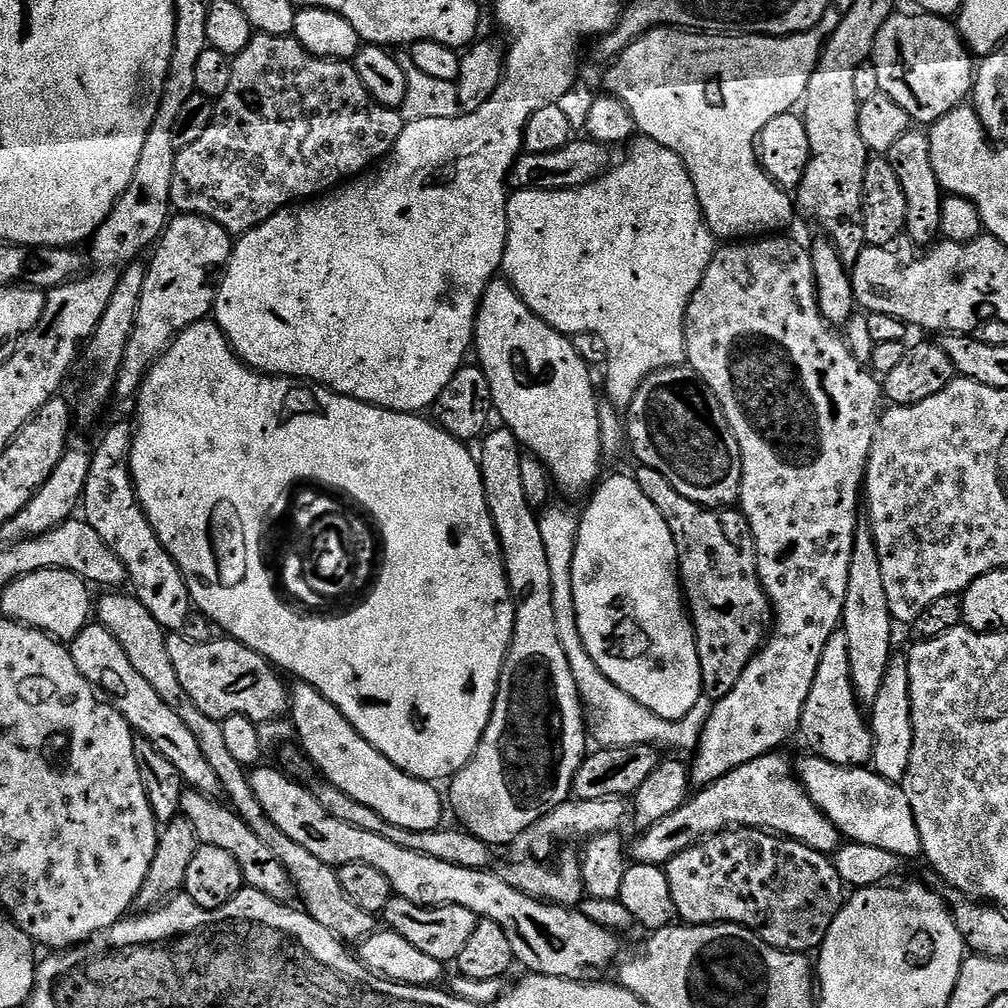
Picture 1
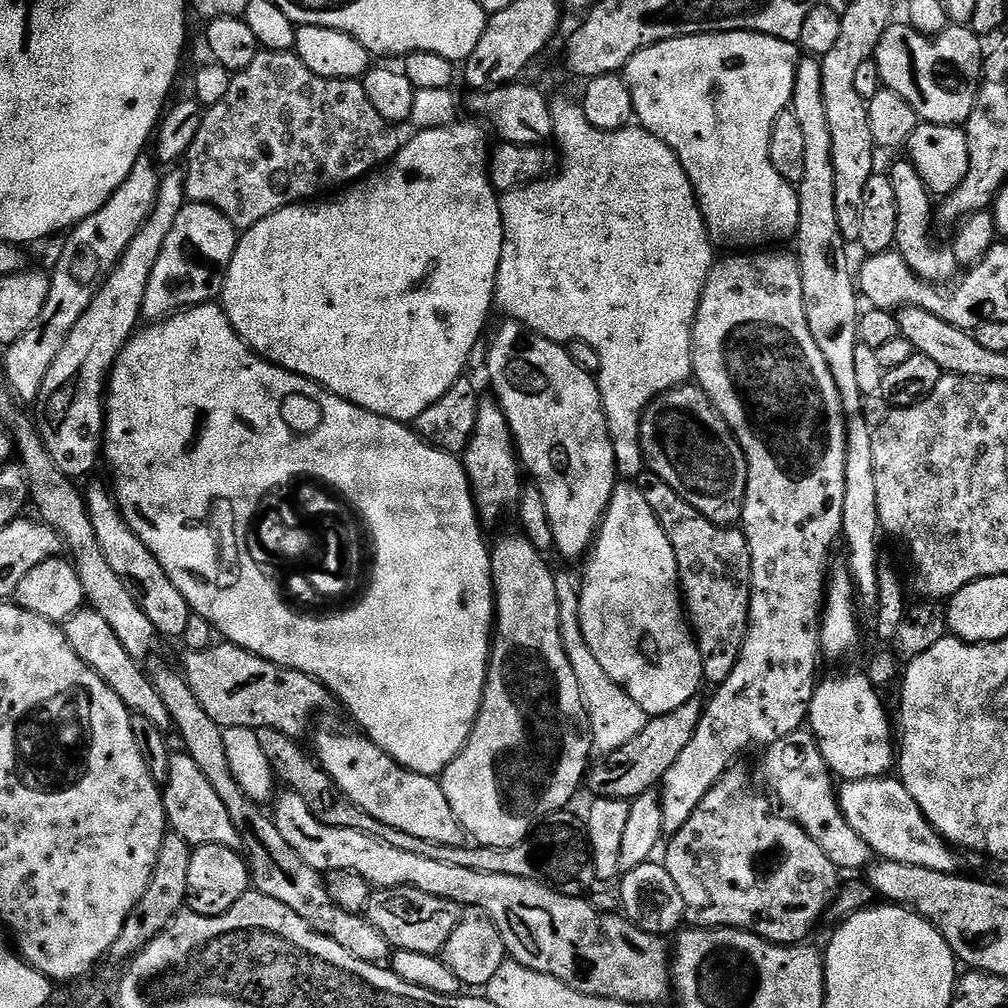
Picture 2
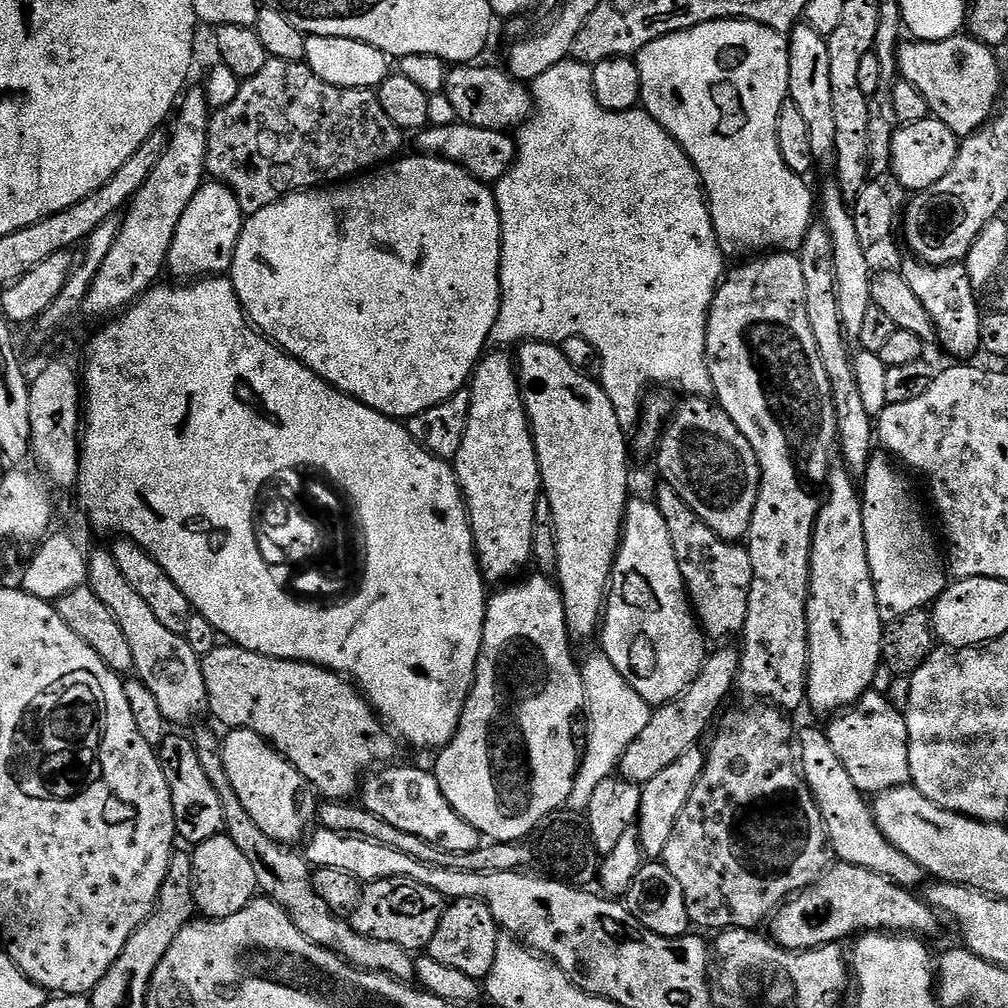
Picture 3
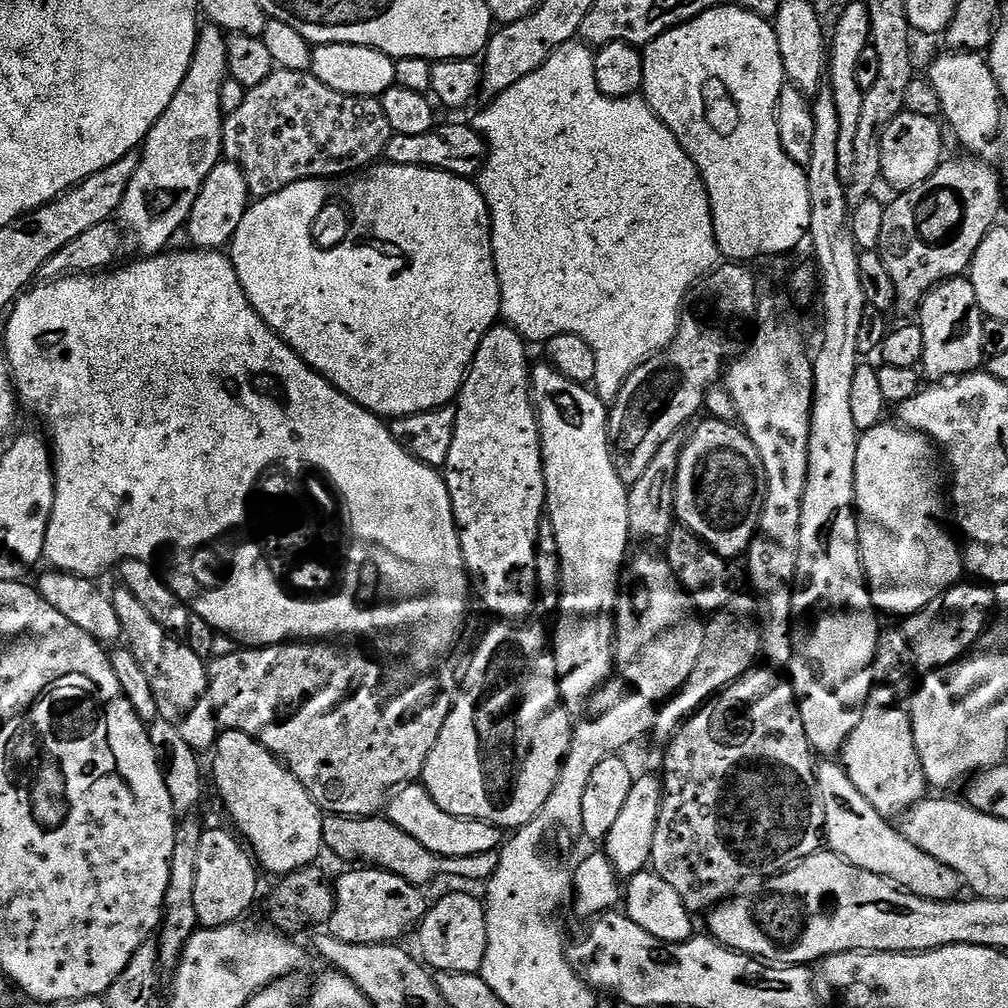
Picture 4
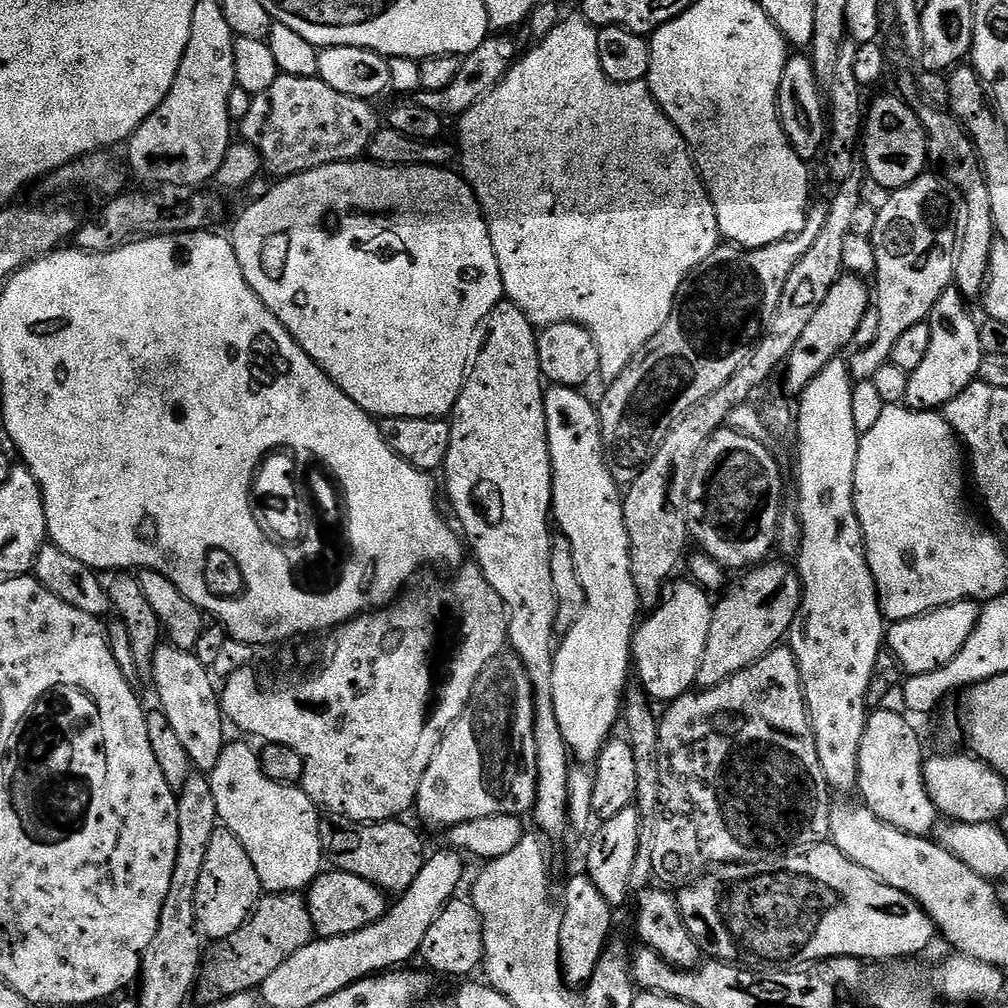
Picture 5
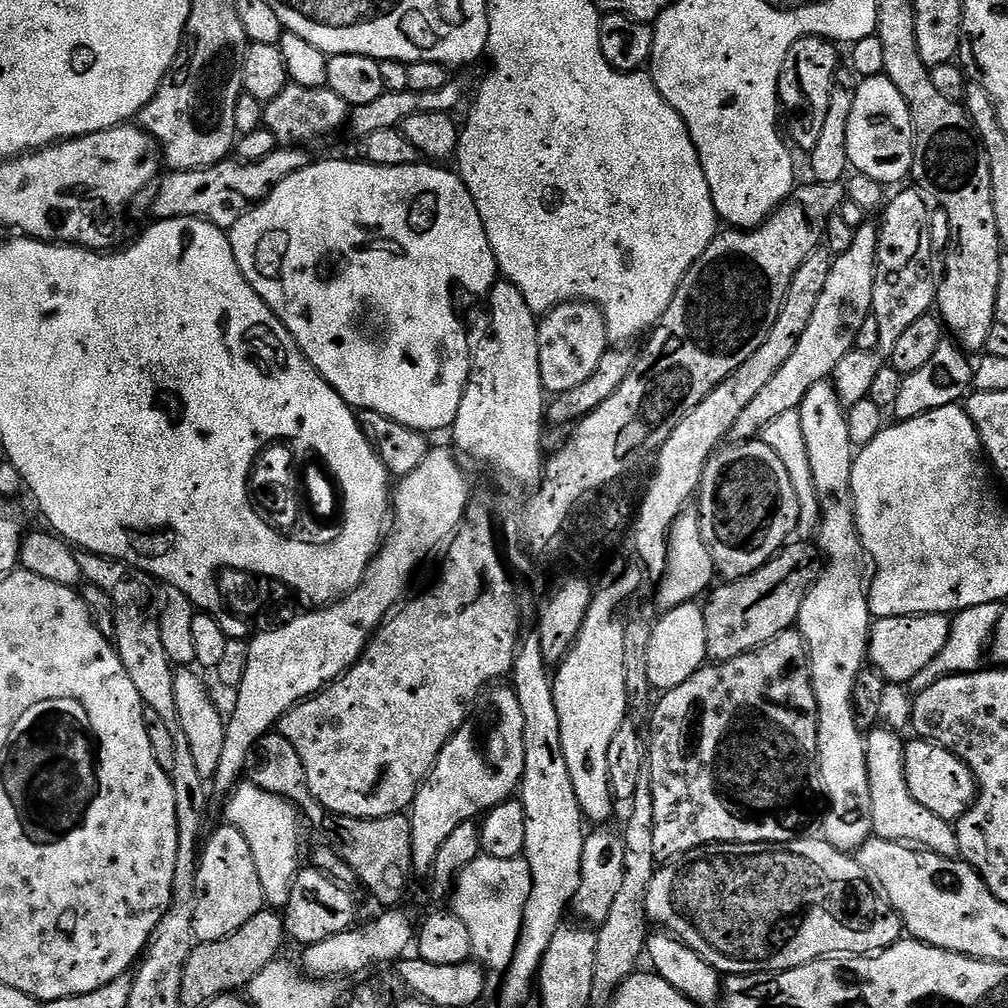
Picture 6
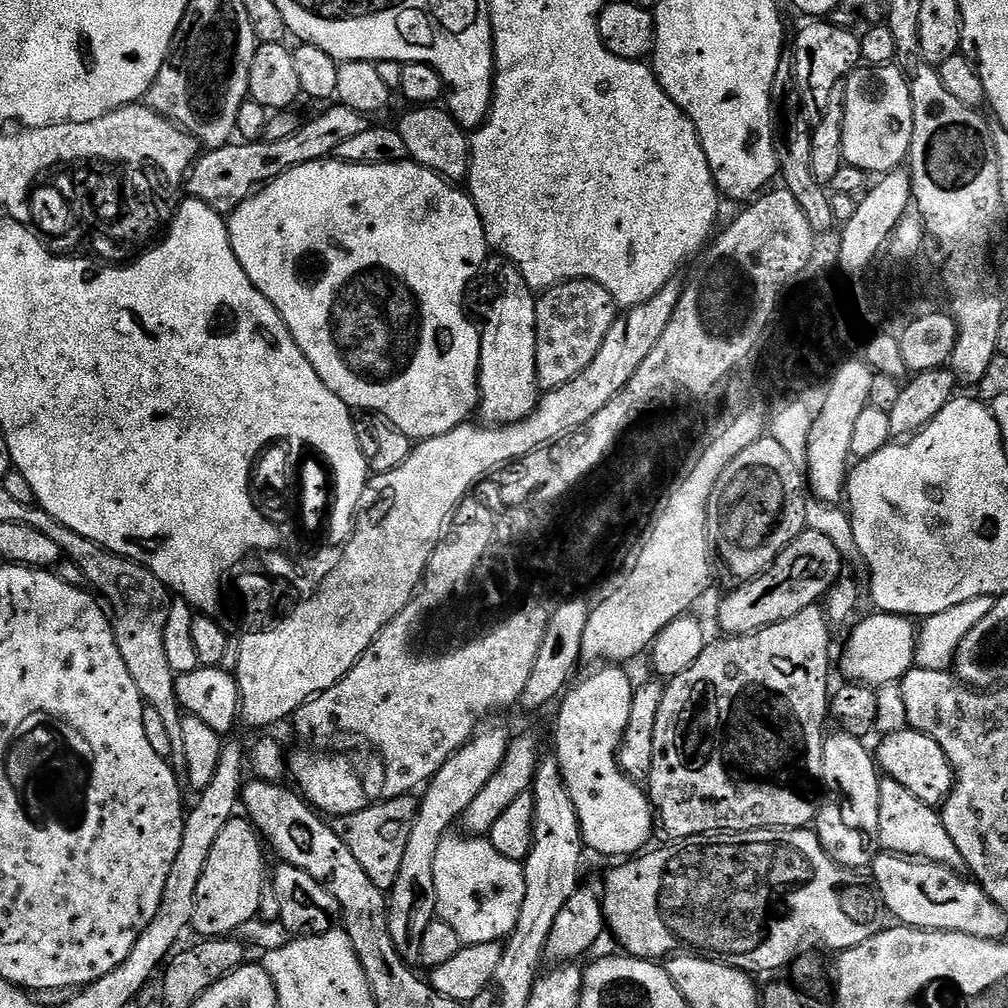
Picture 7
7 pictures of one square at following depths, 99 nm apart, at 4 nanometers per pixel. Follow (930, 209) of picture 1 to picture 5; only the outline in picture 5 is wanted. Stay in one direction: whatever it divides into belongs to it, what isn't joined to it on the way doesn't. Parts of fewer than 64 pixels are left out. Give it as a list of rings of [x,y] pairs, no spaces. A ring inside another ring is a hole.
[[[956,287],[947,288],[938,298],[934,310],[927,318],[930,326],[930,347],[926,349],[926,359],[918,365],[918,370],[910,373],[910,386],[906,386],[904,404],[918,412],[943,409],[962,390],[977,383],[982,358],[982,338],[980,324],[967,308],[966,298]]]

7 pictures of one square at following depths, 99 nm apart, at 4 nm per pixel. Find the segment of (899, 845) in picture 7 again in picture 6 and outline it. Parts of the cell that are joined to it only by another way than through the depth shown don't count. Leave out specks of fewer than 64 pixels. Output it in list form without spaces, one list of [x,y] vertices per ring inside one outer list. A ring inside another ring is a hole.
[[[877,726],[866,736],[866,770],[870,778],[873,837],[878,840],[899,840],[943,856],[959,857],[960,847],[955,827],[949,821],[938,818],[938,814],[926,810],[926,806],[922,806],[922,802],[918,802],[914,794],[910,794],[904,765],[905,737],[902,738],[884,727]]]

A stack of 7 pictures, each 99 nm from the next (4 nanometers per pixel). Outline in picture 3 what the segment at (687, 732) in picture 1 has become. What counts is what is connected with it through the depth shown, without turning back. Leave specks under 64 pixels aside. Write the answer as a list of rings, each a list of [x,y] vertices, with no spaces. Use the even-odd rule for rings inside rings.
[[[603,654],[592,656],[588,661],[583,661],[584,673],[584,698],[586,701],[586,724],[588,720],[588,744],[583,745],[580,767],[576,770],[576,781],[568,799],[571,811],[583,813],[588,807],[590,797],[598,782],[609,779],[617,771],[622,754],[626,754],[626,746],[646,730],[646,722],[650,722],[654,708],[647,704],[614,670],[614,662]]]

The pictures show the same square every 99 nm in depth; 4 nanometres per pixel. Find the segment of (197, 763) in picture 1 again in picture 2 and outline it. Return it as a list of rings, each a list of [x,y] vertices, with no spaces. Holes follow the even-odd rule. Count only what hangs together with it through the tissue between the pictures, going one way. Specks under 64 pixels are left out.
[[[85,606],[68,620],[63,621],[62,627],[74,654],[78,654],[78,658],[82,658],[82,662],[90,665],[107,682],[110,690],[114,690],[114,694],[118,694],[118,698],[122,698],[122,702],[129,710],[137,716],[150,718],[150,722],[154,722],[162,730],[167,729],[167,725],[173,723],[166,702],[162,702],[149,673],[147,676],[140,669],[143,667],[134,657],[126,654],[126,646],[122,646],[122,642],[118,642],[118,634],[114,634],[114,630],[110,630],[110,626],[106,623],[106,618],[102,618],[102,614],[98,614],[90,606]]]

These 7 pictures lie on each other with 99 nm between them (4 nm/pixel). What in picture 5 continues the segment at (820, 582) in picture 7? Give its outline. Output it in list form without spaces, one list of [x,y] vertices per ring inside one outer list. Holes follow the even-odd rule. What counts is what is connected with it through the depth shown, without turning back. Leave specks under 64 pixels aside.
[[[764,562],[745,571],[744,580],[738,581],[736,585],[733,583],[715,601],[706,650],[698,666],[698,678],[695,682],[697,689],[713,688],[726,678],[738,674],[738,670],[746,670],[751,664],[758,662],[758,658],[777,647],[783,641],[780,640],[783,636],[785,639],[791,633],[802,599],[800,574],[791,563],[772,563]]]

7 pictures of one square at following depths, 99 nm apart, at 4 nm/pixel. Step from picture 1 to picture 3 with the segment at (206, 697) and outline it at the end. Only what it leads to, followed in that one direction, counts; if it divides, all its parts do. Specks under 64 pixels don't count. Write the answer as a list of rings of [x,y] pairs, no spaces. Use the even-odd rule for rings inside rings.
[[[218,646],[211,654],[203,657],[202,660],[204,666],[204,681],[206,682],[206,694],[208,695],[208,712],[211,713],[211,715],[216,715],[217,718],[225,724],[225,729],[245,728],[261,736],[263,740],[267,740],[284,759],[292,763],[293,766],[307,778],[309,785],[314,789],[317,797],[323,798],[323,796],[325,796],[323,799],[328,802],[351,801],[353,799],[352,795],[354,795],[355,792],[357,795],[358,789],[361,787],[362,777],[373,767],[371,764],[374,763],[375,760],[384,760],[380,762],[391,761],[388,759],[396,752],[395,746],[392,745],[393,737],[386,731],[385,725],[378,719],[377,713],[374,711],[371,703],[365,699],[355,683],[349,682],[338,672],[331,672],[328,668],[319,668],[316,664],[307,664],[305,660],[280,660],[276,656],[263,656],[262,654],[251,652],[245,648],[237,648],[235,646],[227,647],[228,648]]]

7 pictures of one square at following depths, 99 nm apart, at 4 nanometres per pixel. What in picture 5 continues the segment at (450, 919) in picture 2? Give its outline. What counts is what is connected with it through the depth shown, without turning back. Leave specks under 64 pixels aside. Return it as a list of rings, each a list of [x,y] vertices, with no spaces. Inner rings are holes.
[[[324,870],[306,889],[308,913],[312,927],[321,937],[354,934],[366,926],[381,920],[388,913],[390,900],[378,886],[358,878],[358,874],[346,874],[339,870]]]

